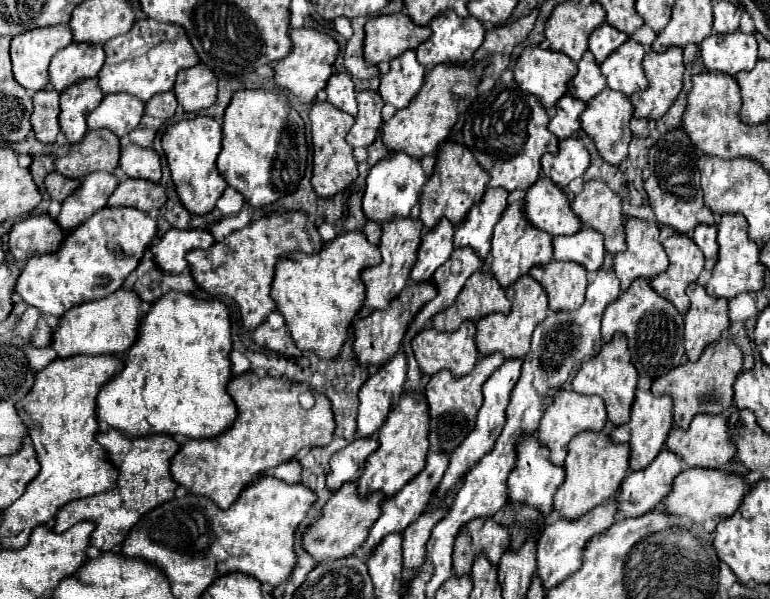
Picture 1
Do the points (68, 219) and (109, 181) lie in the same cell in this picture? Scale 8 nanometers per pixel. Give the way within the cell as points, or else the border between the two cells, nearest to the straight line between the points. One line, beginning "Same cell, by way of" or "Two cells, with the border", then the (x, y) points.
Same cell, by way of (83, 209)

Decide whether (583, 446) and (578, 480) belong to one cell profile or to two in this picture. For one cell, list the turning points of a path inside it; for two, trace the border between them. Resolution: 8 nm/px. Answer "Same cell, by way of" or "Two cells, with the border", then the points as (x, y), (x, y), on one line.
Same cell, by way of (584, 463)

